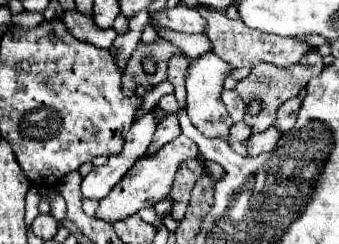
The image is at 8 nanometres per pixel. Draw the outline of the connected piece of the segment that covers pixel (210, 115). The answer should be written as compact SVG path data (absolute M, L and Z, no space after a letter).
M205 53L189 63L187 69L187 115L191 123L205 135L205 137L225 137L229 133L229 127L233 125L223 101L221 101L221 91L223 91L223 81L229 75L231 65L221 61L215 53Z

